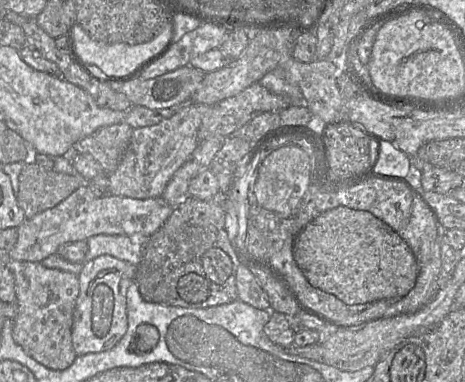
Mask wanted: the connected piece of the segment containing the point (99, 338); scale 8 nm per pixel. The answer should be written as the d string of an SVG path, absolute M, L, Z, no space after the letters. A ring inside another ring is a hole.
M101 255L83 264L78 275L80 292L75 304L72 343L77 356L107 351L124 336L127 327L126 294L138 267L111 255Z

